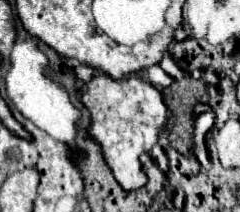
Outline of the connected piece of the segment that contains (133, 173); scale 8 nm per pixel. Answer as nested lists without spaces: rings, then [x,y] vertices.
[[[97,74],[85,84],[81,96],[91,112],[91,136],[101,144],[103,156],[115,176],[115,180],[125,190],[139,190],[147,182],[147,174],[141,166],[139,156],[151,152],[159,144],[159,132],[167,122],[169,108],[165,106],[163,94],[139,76],[129,76],[125,80],[113,80],[109,74]]]

